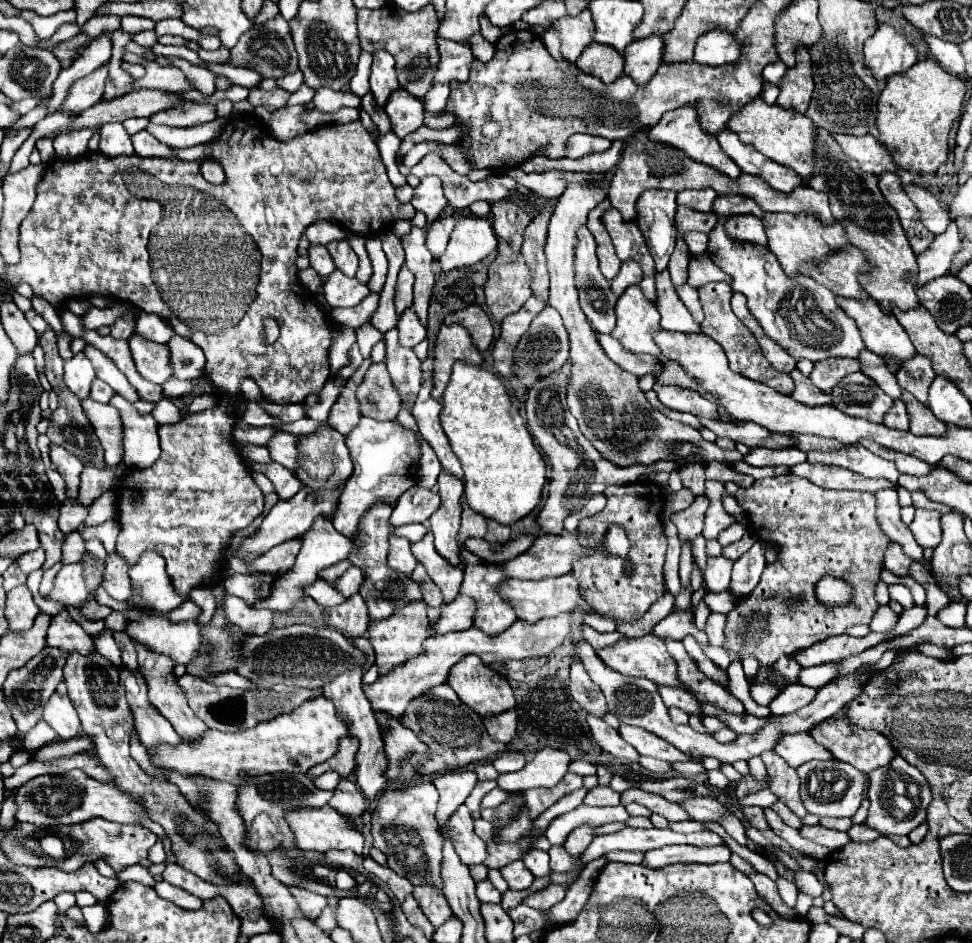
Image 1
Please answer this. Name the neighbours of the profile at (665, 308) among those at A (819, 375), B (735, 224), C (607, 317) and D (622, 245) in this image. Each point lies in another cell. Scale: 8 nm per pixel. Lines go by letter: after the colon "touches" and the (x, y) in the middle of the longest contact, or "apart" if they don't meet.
A: apart
B: apart
C: apart
D: touches (655, 287)

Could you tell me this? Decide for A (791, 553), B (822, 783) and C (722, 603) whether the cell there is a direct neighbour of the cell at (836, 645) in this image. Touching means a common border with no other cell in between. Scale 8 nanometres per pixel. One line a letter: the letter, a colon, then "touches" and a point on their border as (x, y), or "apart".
A: touches (819, 641)
B: apart
C: apart

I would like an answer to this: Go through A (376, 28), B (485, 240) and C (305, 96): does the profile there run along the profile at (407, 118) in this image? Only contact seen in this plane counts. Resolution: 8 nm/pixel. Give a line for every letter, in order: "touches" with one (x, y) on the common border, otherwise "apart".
A: touches (410, 93)
B: apart
C: apart

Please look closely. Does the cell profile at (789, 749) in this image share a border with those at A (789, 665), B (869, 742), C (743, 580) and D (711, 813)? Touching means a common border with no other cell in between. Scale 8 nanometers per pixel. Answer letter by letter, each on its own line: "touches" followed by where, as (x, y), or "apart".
A: apart
B: touches (821, 745)
C: apart
D: apart

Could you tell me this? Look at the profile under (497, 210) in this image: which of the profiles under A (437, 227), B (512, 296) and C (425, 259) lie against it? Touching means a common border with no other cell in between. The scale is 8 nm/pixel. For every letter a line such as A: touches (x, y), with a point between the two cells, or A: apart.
A: apart
B: touches (508, 243)
C: apart

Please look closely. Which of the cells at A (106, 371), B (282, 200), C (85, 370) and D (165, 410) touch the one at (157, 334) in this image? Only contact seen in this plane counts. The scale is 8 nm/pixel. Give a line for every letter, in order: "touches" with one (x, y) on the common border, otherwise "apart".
A: apart
B: touches (161, 318)
C: apart
D: apart

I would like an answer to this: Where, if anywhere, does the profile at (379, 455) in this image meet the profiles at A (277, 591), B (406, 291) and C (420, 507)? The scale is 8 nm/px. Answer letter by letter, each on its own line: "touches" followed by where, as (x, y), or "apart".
A: touches (339, 531)
B: apart
C: touches (404, 492)

